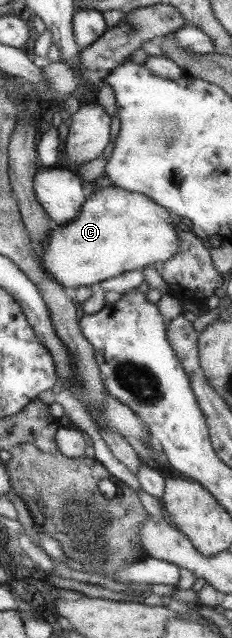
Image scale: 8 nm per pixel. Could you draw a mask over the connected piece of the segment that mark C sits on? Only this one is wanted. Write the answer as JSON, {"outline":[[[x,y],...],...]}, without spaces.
{"outline":[[[116,186],[104,187],[100,191],[92,189],[90,199],[84,202],[79,214],[66,225],[57,225],[57,229],[51,230],[47,236],[47,242],[38,244],[46,272],[64,288],[92,287],[123,272],[142,271],[146,266],[170,260],[177,253],[180,243],[176,232],[176,226],[179,225],[177,218],[172,211],[140,193],[128,192]]]}

